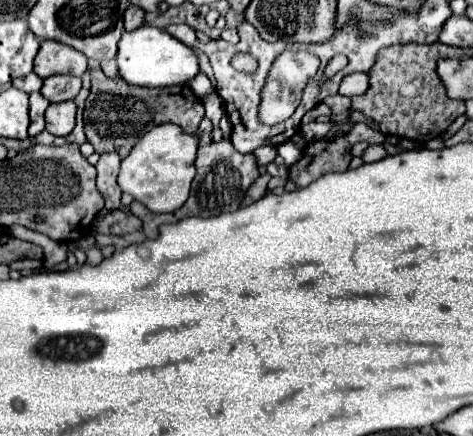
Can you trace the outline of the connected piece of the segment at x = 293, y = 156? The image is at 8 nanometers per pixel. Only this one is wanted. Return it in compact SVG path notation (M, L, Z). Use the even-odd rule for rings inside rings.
M293 140L283 142L283 144L277 148L277 152L279 152L279 156L283 156L283 160L285 160L285 166L287 166L287 168L289 168L291 164L295 164L295 162L299 160L299 156L301 156L301 150L293 144Z

